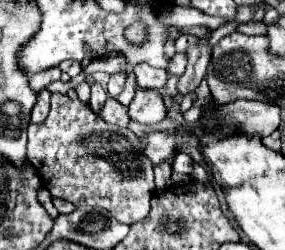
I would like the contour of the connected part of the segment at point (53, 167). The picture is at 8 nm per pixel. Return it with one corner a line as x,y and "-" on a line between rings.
65,94
51,96
51,110
45,122
29,124
27,158
37,170
43,188
53,196
65,198
75,206
99,206
109,210
117,220
135,224
149,214
149,202
153,198
153,164
141,150
141,138
129,128
113,128
113,124
93,114
81,100
71,100

